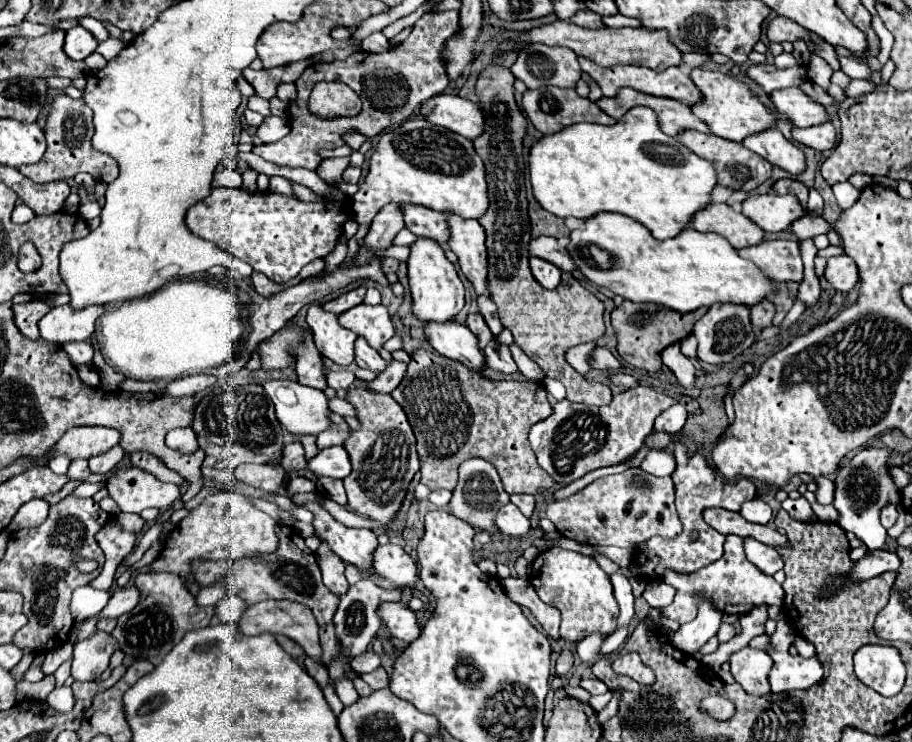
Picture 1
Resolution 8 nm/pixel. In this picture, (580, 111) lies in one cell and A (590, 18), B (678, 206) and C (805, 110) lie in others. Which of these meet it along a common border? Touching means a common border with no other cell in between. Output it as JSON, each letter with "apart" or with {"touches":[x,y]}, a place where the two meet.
{"A":"apart","B":{"touches":[581,122]},"C":"apart"}

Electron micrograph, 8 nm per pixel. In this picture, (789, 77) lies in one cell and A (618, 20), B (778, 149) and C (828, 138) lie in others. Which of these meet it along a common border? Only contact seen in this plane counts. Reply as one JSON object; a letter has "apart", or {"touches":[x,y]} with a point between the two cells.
{"A":"apart","B":"apart","C":"apart"}

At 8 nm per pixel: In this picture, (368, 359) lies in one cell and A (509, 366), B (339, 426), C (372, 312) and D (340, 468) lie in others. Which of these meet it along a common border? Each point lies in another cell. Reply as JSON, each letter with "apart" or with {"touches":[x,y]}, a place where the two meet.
{"A":"apart","B":"apart","C":{"touches":[367,342]},"D":"apart"}

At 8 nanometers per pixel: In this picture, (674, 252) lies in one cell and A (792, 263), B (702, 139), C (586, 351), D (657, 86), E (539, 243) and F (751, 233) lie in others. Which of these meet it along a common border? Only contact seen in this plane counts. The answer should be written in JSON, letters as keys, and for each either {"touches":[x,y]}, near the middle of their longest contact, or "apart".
{"A":{"touches":[755,265]},"B":"apart","C":"apart","D":"apart","E":{"touches":[570,256]},"F":{"touches":[715,233]}}

